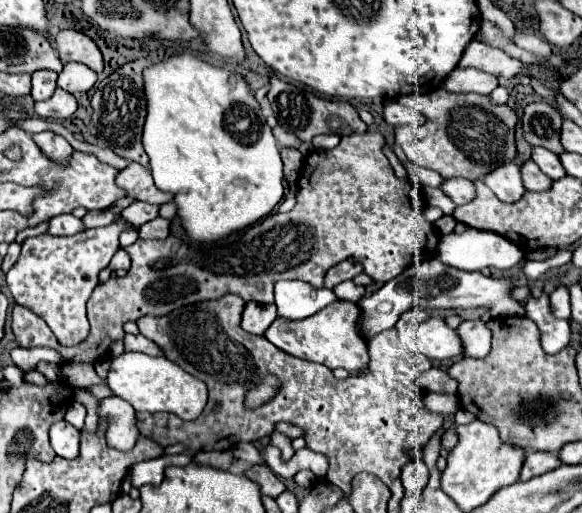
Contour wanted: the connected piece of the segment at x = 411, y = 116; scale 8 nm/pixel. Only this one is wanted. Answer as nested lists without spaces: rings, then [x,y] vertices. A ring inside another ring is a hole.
[[[391,102],[391,104],[385,104],[385,110],[383,110],[383,118],[387,124],[393,124],[393,126],[401,126],[401,124],[423,124],[423,116],[419,112],[415,112],[413,108],[405,106],[405,104],[399,104],[399,102]]]

